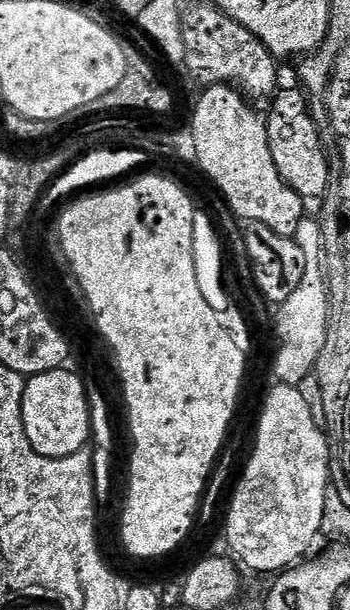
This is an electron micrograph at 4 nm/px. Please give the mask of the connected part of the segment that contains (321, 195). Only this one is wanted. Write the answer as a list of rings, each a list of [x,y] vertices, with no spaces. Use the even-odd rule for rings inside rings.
[[[281,88],[267,106],[269,109],[266,120],[270,155],[274,155],[274,167],[278,167],[278,175],[282,175],[282,179],[291,189],[298,191],[304,201],[305,210],[316,215],[327,202],[331,168],[324,154],[324,144],[320,141],[321,126],[316,125],[308,105],[310,106],[310,101],[303,88]]]

